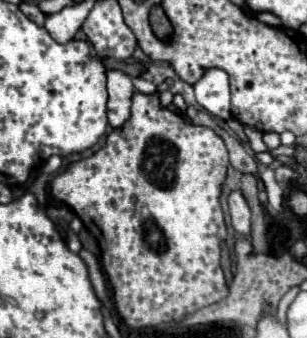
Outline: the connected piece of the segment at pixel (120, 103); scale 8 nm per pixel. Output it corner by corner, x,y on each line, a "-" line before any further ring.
107,71
107,117
111,127
121,127
129,119
129,105
133,95
131,79
125,73

